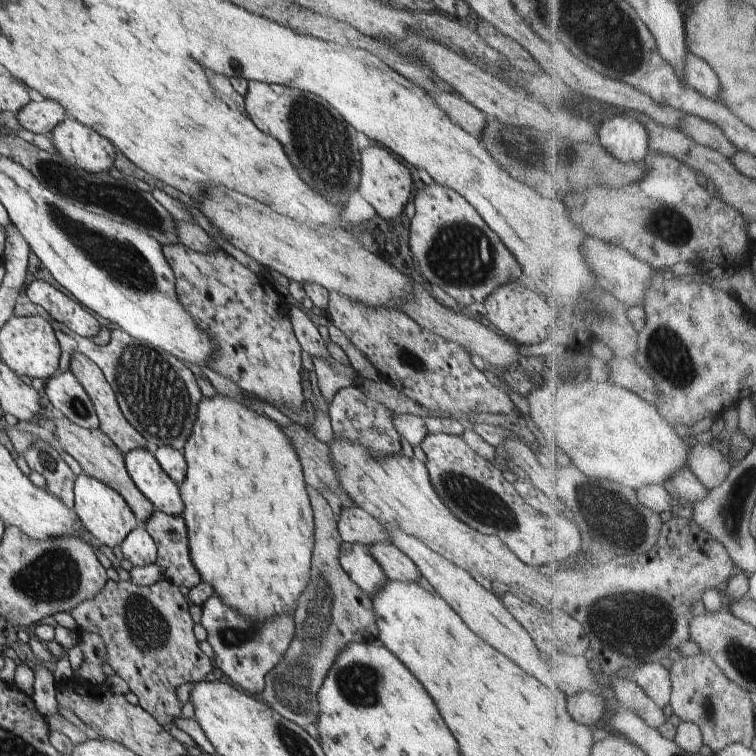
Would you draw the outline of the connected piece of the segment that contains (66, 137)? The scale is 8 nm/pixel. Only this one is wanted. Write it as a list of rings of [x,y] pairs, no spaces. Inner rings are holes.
[[[70,116],[52,131],[51,142],[62,158],[86,172],[108,172],[114,164],[114,145]]]

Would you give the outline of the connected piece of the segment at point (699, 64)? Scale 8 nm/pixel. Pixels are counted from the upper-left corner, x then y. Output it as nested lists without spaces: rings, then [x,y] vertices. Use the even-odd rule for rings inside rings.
[[[690,49],[685,66],[687,82],[710,98],[721,100],[721,78],[714,66]]]

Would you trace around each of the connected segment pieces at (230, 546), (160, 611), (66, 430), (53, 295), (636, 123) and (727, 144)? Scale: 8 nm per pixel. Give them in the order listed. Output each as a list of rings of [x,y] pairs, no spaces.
[[[216,394],[214,398],[210,399],[203,397],[199,402],[197,419],[192,434],[186,441],[184,455],[187,462],[186,476],[179,484],[180,496],[184,505],[182,515],[188,531],[190,558],[203,582],[214,589],[214,595],[219,599],[222,598],[222,602],[226,606],[253,623],[265,623],[267,620],[285,613],[294,614],[300,595],[311,579],[311,558],[315,540],[313,537],[313,510],[305,490],[306,484],[302,465],[295,448],[290,444],[289,438],[273,420],[255,413],[248,406],[247,401]]]
[[[167,578],[150,586],[140,586],[130,581],[107,580],[103,589],[90,600],[80,603],[70,614],[78,623],[79,634],[83,631],[98,633],[107,648],[107,663],[130,686],[139,698],[139,705],[150,713],[160,725],[175,724],[174,718],[183,716],[175,690],[181,684],[206,681],[208,674],[216,671],[210,658],[198,647],[199,641],[192,632],[193,622],[188,611],[190,605],[172,581]]]
[[[56,413],[52,419],[53,435],[58,444],[72,457],[79,462],[81,469],[87,475],[94,477],[100,482],[106,483],[113,488],[118,494],[124,498],[128,506],[132,509],[138,523],[144,524],[150,515],[156,509],[155,506],[138,490],[132,478],[128,474],[125,465],[125,455],[121,450],[98,429],[85,429],[84,427],[75,425],[62,414]]]
[[[44,280],[32,281],[25,293],[31,302],[42,306],[56,321],[81,337],[93,339],[101,331],[100,322],[81,302],[76,302],[74,298],[70,298]]]
[[[636,114],[614,116],[604,122],[598,140],[625,163],[644,162],[653,148],[650,131]]]
[[[688,115],[679,122],[679,128],[697,143],[720,151],[731,159],[740,150],[726,136],[725,130],[713,122],[704,120],[696,115]]]

